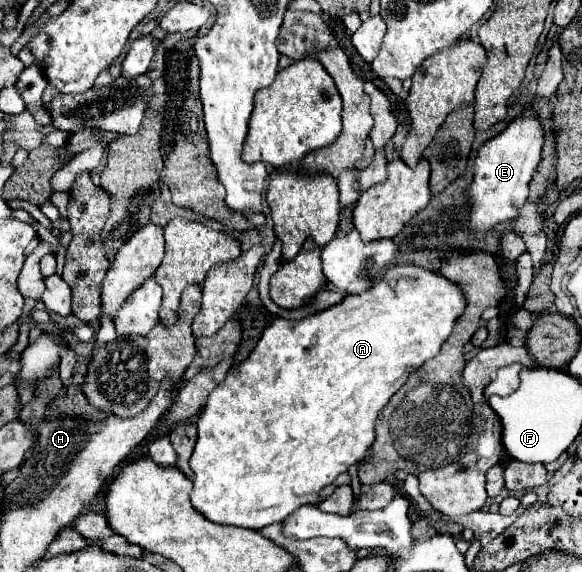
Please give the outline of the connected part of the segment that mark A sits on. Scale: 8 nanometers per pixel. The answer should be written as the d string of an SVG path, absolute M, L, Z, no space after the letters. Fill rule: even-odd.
M394 265L384 273L382 281L378 281L374 285L374 289L364 291L362 295L346 295L342 303L338 303L338 305L334 305L326 311L308 315L300 321L288 321L288 319L276 317L276 321L272 321L270 327L264 329L262 339L258 341L254 351L248 355L248 359L234 365L228 371L226 379L208 395L208 403L198 417L198 423L196 423L198 439L196 439L194 453L190 457L190 467L194 471L194 477L192 477L194 489L190 493L192 507L212 523L248 527L248 529L262 529L266 525L284 521L300 505L316 503L320 489L330 485L340 473L348 471L348 467L354 465L356 461L360 461L362 455L366 455L366 451L372 447L372 443L374 443L374 421L376 421L380 409L406 383L406 379L412 371L416 371L424 361L438 355L440 345L450 337L454 321L464 311L464 305L466 305L466 299L464 299L460 287L454 285L452 281L444 279L442 275L428 271L428 269L422 269L422 267L414 267L414 265Z

